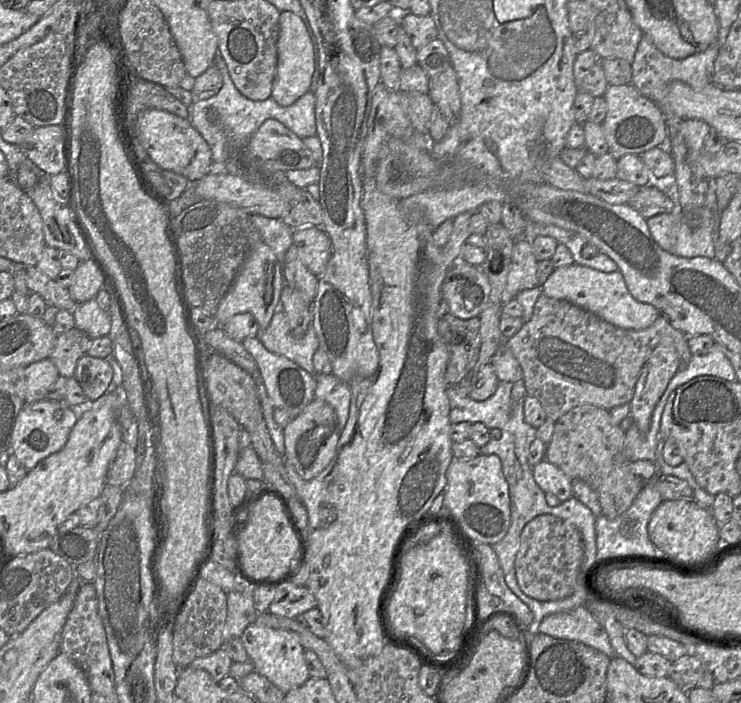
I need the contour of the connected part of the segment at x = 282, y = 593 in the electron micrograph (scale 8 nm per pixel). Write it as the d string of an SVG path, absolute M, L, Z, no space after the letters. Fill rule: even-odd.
M284 583L276 587L276 594L268 611L274 615L295 619L316 607L316 599L307 587Z

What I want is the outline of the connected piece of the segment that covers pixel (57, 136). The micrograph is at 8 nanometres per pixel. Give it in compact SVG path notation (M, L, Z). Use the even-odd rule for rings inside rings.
M59 125L35 127L30 137L18 148L48 176L63 171L65 136Z

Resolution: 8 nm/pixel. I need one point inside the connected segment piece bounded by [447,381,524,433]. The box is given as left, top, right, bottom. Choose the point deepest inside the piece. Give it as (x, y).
(499, 411)

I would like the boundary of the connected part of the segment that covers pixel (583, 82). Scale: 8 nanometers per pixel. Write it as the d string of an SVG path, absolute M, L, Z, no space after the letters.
M591 49L577 55L573 75L579 92L589 93L594 98L603 97L609 84L605 77L602 60L603 58Z

